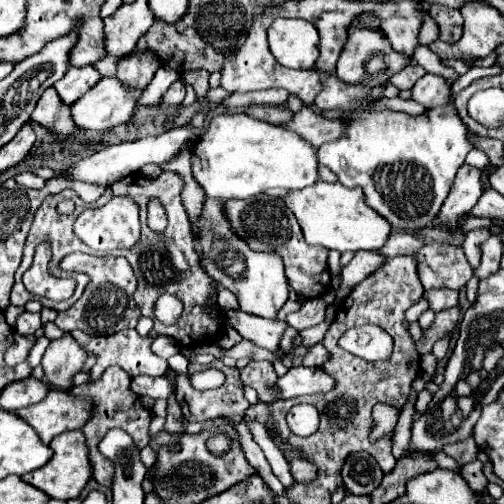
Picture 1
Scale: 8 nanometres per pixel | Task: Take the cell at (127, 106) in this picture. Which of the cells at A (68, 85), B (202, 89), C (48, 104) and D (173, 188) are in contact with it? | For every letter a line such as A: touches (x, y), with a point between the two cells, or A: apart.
A: touches (87, 91)
B: apart
C: touches (71, 116)
D: apart

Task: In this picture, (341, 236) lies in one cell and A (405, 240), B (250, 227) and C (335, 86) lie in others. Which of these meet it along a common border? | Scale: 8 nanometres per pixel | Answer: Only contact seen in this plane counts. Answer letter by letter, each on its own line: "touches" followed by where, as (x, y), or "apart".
A: touches (387, 238)
B: touches (300, 227)
C: touches (367, 202)

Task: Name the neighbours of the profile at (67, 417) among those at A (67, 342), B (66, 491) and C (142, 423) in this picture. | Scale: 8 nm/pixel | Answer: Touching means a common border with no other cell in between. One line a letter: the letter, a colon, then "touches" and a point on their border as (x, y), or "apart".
A: touches (60, 388)
B: touches (63, 432)
C: touches (91, 399)

